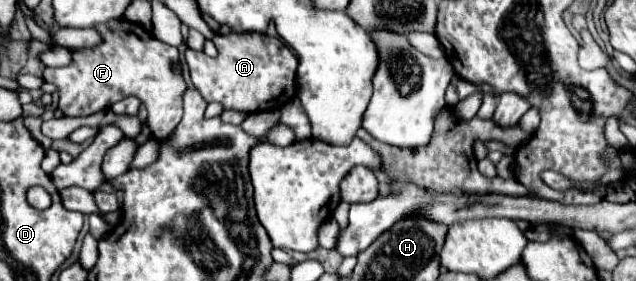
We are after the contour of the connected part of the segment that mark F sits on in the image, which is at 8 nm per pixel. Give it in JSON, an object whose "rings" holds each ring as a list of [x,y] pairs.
{"rings":[[[123,16],[117,20],[109,20],[105,24],[97,24],[95,30],[101,34],[99,46],[73,50],[73,62],[69,66],[45,68],[45,72],[43,72],[45,82],[53,82],[59,88],[59,96],[61,96],[59,110],[65,116],[89,116],[89,114],[95,114],[99,110],[107,110],[111,104],[123,100],[125,96],[137,96],[149,110],[149,128],[151,128],[153,138],[169,136],[183,116],[181,96],[183,96],[183,90],[187,88],[183,76],[171,72],[171,62],[179,58],[177,48],[157,40],[147,30],[145,30],[145,34],[141,34],[141,26],[135,22],[127,22]]]}

